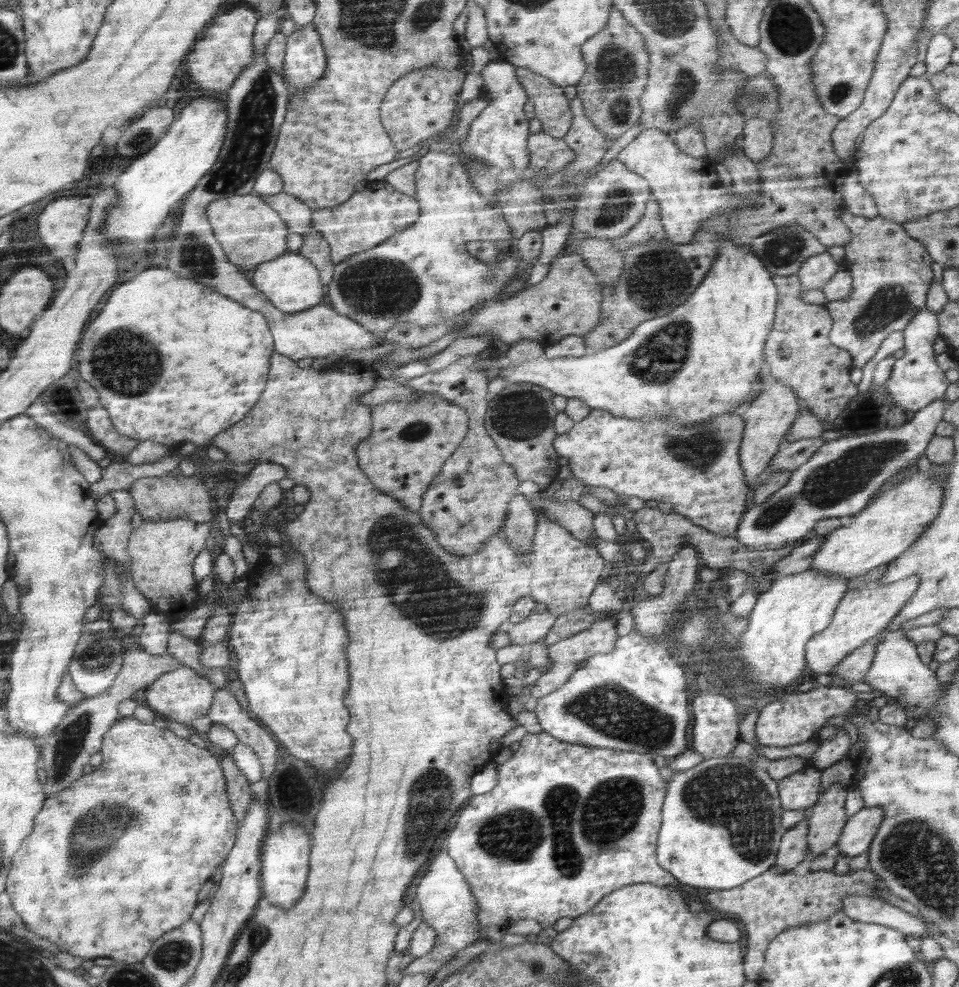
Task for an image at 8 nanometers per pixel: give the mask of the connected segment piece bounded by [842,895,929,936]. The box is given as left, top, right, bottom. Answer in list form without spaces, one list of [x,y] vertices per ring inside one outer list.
[[[852,895],[844,899],[843,904],[842,911],[852,917],[852,920],[862,921],[864,924],[886,925],[914,936],[929,936],[926,918],[916,917],[882,898]]]

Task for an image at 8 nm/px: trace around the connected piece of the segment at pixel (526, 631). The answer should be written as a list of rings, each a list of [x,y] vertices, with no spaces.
[[[551,612],[544,614],[533,613],[520,624],[509,625],[504,632],[511,637],[513,644],[518,644],[527,649],[527,646],[544,639],[554,627],[557,617]]]

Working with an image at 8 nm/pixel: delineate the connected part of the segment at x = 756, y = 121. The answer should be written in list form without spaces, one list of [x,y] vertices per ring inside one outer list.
[[[762,117],[748,119],[742,130],[743,138],[739,142],[744,146],[744,153],[756,164],[759,164],[773,146],[773,132],[771,124]]]

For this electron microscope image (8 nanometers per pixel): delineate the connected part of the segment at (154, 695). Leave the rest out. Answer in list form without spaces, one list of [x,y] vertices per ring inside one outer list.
[[[185,668],[167,673],[162,679],[152,684],[148,688],[147,702],[153,710],[165,714],[172,720],[185,723],[192,728],[195,720],[208,716],[212,710],[214,700],[216,700],[217,688],[208,678],[204,678],[189,668]]]

